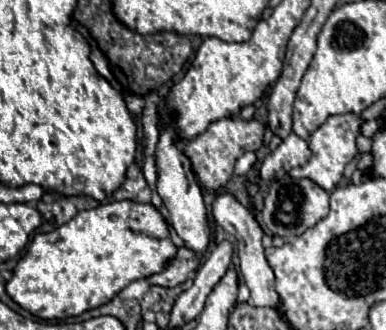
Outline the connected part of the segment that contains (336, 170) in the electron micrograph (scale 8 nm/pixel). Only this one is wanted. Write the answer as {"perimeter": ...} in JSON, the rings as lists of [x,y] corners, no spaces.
{"perimeter":[[[345,113],[345,115],[333,115],[329,117],[321,127],[317,127],[311,137],[309,137],[309,149],[311,149],[311,159],[301,165],[299,169],[291,169],[289,175],[295,179],[307,177],[311,181],[315,181],[317,185],[321,185],[327,193],[331,193],[337,183],[343,179],[343,169],[345,165],[357,155],[357,145],[355,139],[359,135],[359,127],[361,127],[361,119],[355,113]]]}

